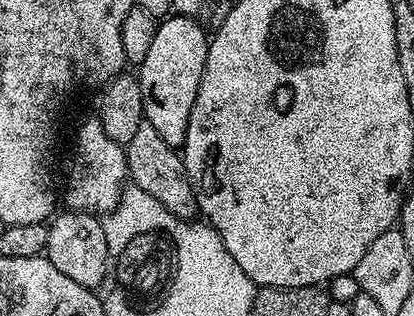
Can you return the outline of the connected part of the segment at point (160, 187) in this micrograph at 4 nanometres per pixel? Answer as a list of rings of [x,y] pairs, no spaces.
[[[143,121],[140,128],[132,135],[130,143],[124,147],[126,151],[126,173],[129,181],[140,187],[155,200],[160,200],[172,216],[181,220],[194,220],[199,217],[198,202],[194,198],[194,189],[182,163],[182,155],[177,149],[164,144],[164,139],[156,133],[152,124]]]

